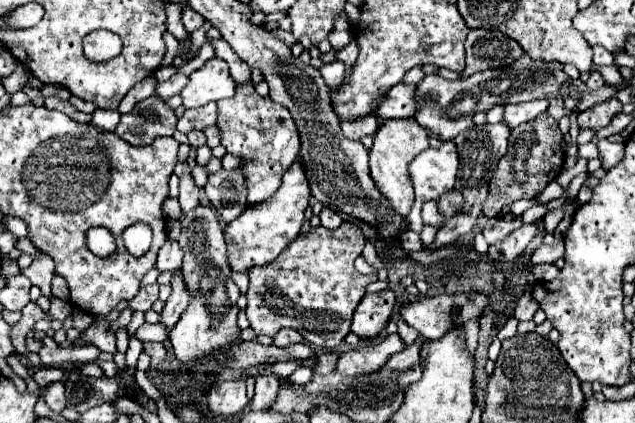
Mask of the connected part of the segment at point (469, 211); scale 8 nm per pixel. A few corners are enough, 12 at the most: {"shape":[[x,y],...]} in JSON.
{"shape":[[505,123],[473,125],[455,137],[463,207],[435,235],[433,249],[467,235],[507,151]]}

